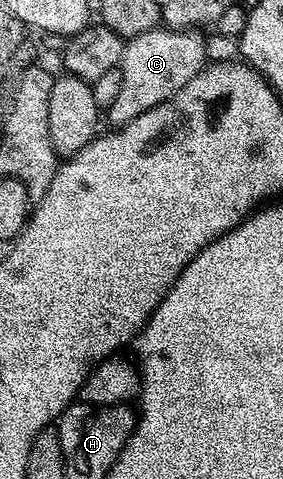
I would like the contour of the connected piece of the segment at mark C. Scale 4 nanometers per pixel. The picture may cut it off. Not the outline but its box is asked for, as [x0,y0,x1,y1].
[107,25,207,128]

